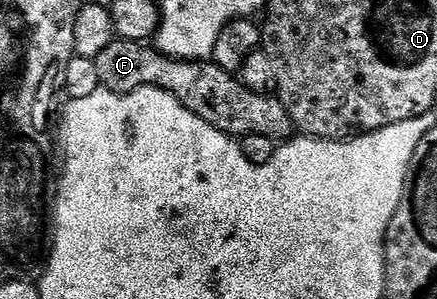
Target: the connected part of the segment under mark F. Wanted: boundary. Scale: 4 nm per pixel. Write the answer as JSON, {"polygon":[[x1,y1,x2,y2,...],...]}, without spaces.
{"polygon":[[116,39,94,57,100,86,110,93,132,93,152,85,171,93,193,115,205,119,217,131,229,137,242,139,249,135,265,135,265,139,282,143,292,140,296,132,289,111,279,102,278,96,257,95,249,91,232,74,207,59,176,59,166,57,158,48,141,41]]}

